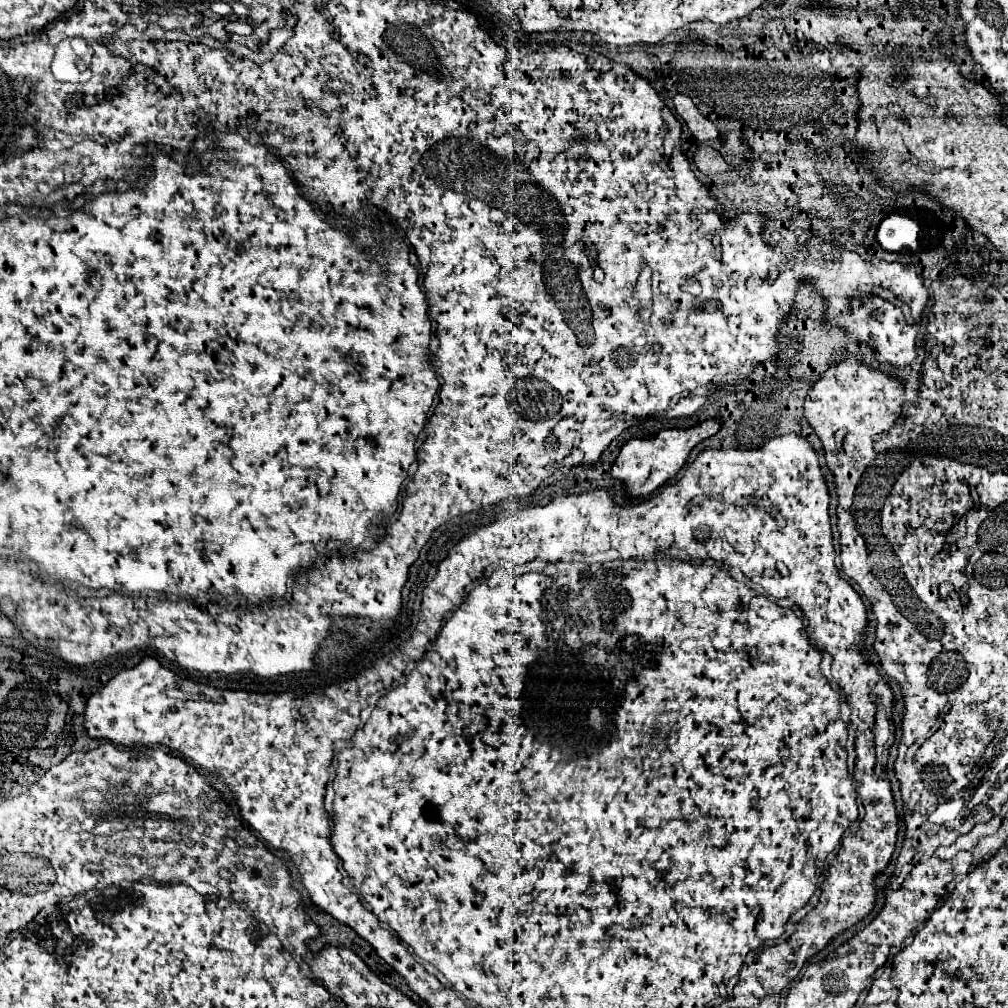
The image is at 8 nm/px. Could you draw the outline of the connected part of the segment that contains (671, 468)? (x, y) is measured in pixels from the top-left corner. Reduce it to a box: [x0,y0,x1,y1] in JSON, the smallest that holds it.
[611,419,721,497]

